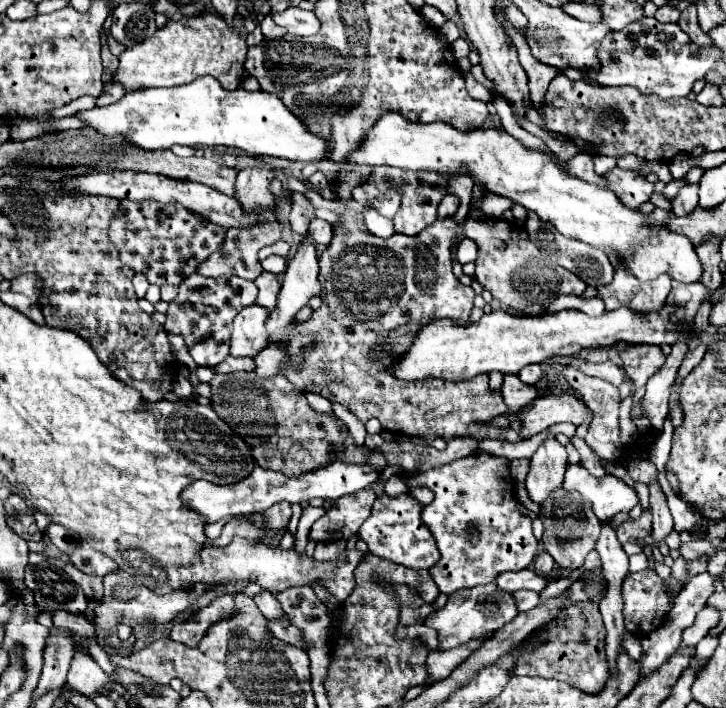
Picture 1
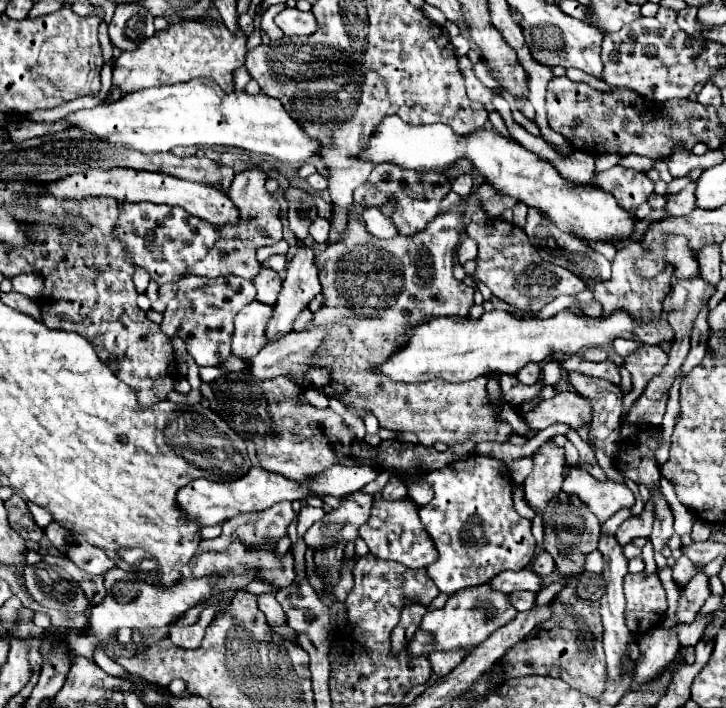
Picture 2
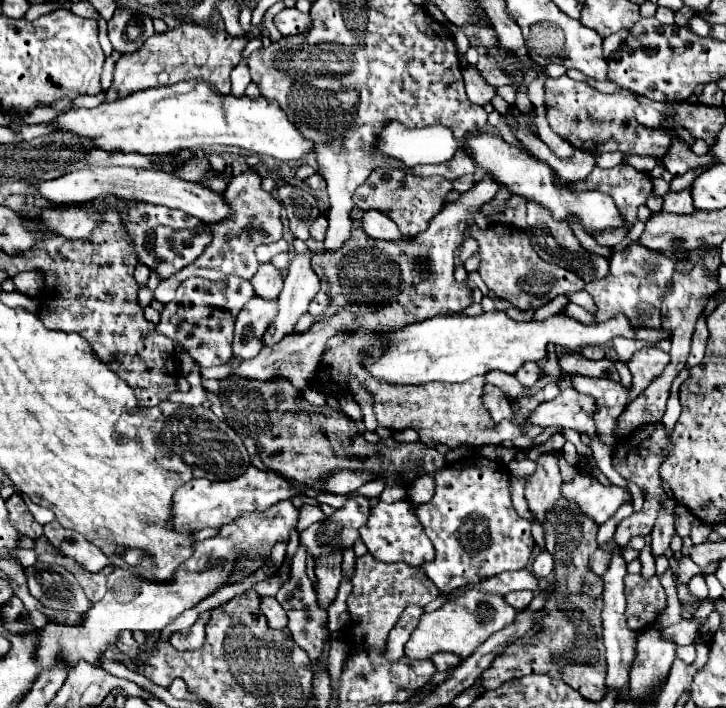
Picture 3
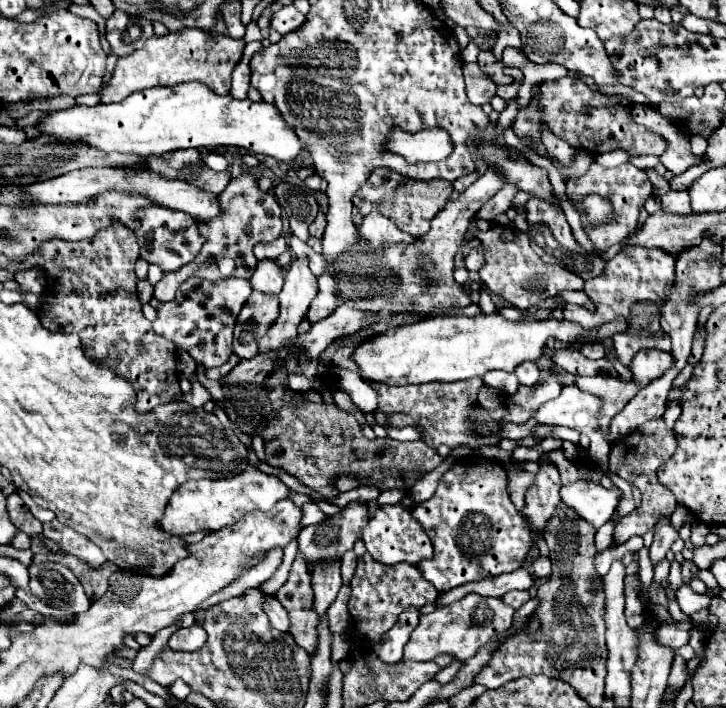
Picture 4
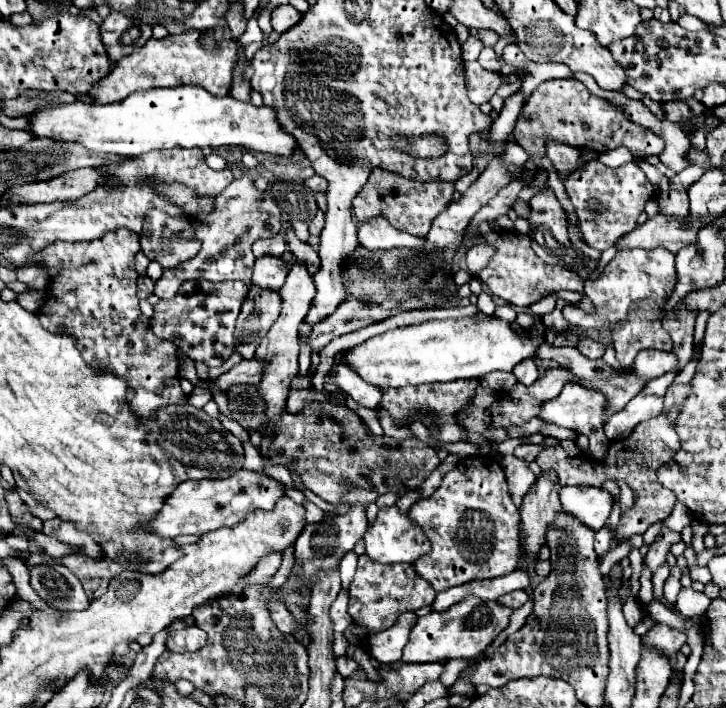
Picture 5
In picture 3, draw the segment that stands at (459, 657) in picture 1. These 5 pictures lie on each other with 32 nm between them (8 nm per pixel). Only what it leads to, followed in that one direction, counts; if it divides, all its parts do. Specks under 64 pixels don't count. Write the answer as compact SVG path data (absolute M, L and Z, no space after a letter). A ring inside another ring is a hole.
M440 652L440 654L432 656L432 662L436 664L438 670L448 670L452 666L458 666L460 658L456 654L452 654L452 652Z

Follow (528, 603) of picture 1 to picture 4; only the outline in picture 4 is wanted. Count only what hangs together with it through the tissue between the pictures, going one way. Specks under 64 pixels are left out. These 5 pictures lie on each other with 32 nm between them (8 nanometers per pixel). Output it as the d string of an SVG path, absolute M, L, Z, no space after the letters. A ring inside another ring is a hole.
M512 592L512 594L504 594L504 598L502 598L502 602L504 604L508 604L508 606L512 606L514 610L518 610L524 602L528 602L528 598L530 598L530 592Z

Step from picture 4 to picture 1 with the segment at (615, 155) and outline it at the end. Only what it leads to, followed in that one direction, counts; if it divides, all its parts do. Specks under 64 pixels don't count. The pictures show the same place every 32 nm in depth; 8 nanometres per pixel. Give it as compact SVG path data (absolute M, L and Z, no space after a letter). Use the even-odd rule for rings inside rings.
M596 156L594 166L596 166L596 174L604 174L608 168L616 166L616 158L612 158L612 156Z

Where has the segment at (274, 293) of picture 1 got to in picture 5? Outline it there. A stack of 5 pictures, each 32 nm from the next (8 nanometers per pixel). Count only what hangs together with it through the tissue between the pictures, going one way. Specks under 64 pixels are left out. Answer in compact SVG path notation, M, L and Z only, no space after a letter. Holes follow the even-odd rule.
M260 256L254 262L254 274L252 274L252 282L258 284L260 288L268 288L268 290L280 290L286 276L288 276L290 264L284 262L280 256Z

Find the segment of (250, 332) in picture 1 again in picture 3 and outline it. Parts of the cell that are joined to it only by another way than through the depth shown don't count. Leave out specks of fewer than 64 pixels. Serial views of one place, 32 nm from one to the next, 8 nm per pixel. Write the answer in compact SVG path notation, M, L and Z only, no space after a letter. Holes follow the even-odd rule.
M254 294L236 318L234 330L234 356L254 358L260 352L260 338L268 330L270 322L276 318L276 300L262 298Z

